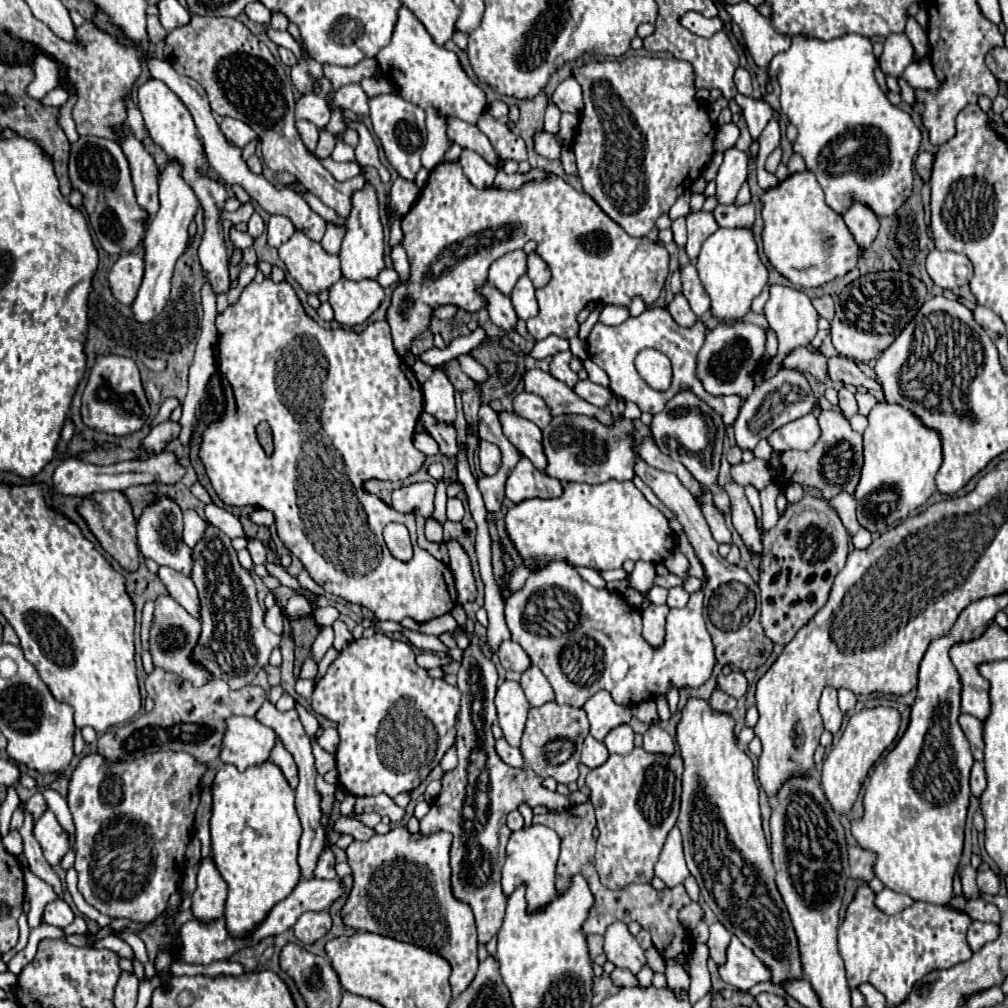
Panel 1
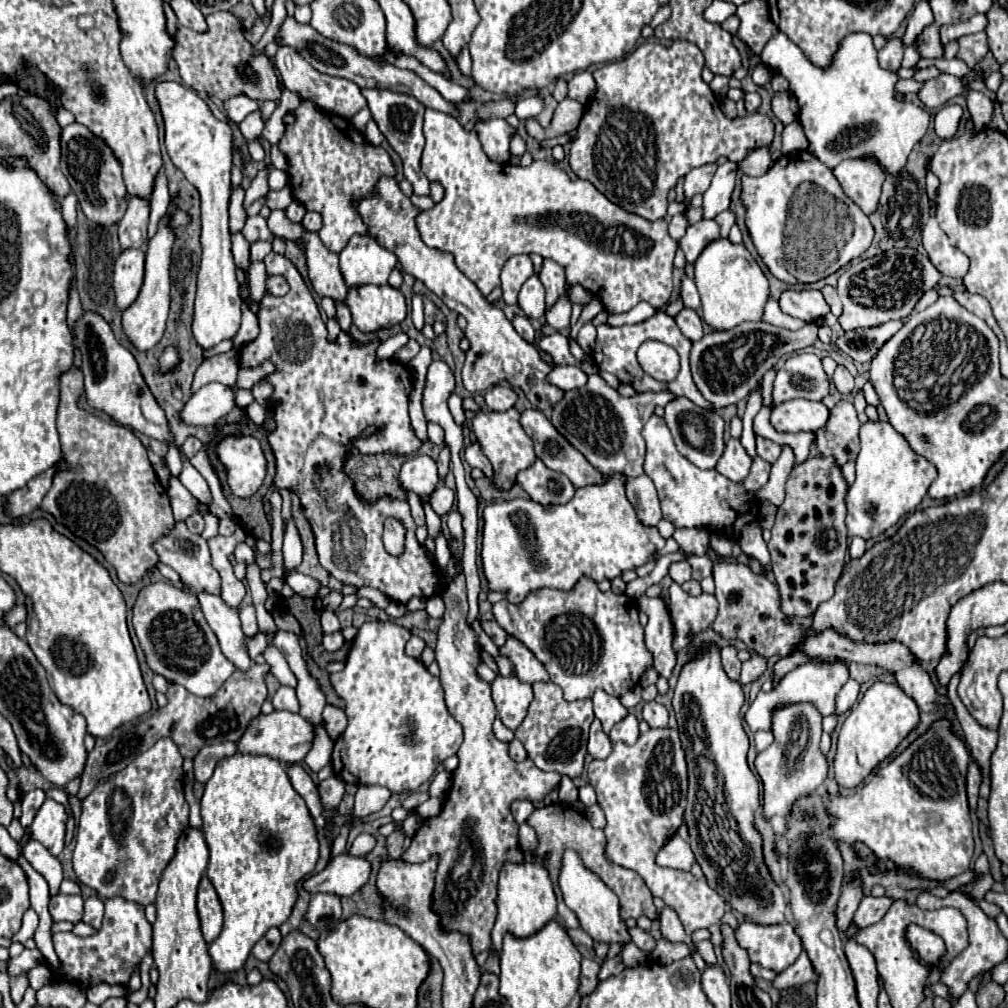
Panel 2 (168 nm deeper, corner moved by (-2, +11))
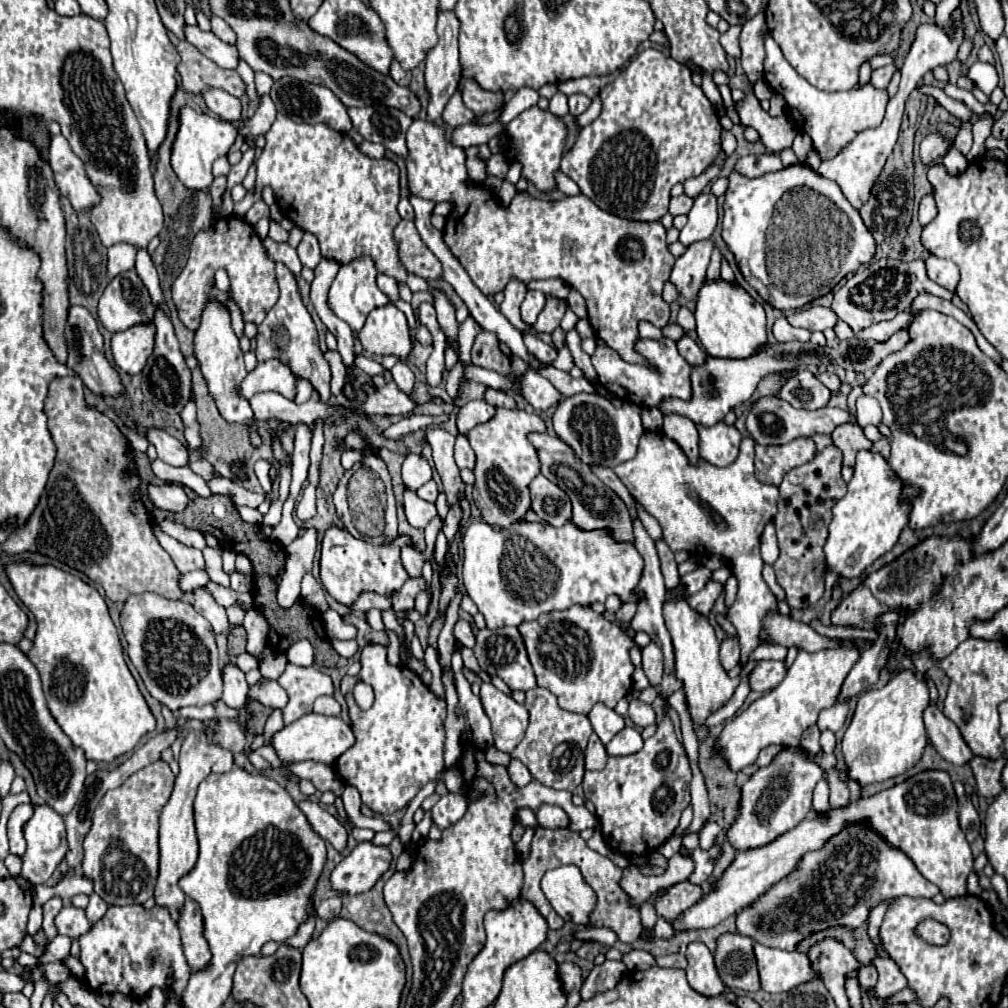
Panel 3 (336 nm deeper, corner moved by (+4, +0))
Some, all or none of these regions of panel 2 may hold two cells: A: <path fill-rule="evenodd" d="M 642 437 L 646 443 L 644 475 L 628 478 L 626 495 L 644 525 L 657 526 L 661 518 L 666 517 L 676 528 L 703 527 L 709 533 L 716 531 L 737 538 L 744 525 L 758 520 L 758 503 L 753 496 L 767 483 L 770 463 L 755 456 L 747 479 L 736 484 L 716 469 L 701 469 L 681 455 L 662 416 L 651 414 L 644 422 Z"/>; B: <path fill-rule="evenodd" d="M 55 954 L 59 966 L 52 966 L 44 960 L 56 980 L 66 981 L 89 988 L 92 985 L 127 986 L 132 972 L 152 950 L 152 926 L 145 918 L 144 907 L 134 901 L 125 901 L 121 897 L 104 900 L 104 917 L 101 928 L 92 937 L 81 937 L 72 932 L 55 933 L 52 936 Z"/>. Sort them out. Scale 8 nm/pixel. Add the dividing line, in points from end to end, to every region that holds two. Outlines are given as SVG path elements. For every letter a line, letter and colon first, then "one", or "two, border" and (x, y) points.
A: two, border (644, 474), (649, 477), (654, 485), (662, 516)
B: one

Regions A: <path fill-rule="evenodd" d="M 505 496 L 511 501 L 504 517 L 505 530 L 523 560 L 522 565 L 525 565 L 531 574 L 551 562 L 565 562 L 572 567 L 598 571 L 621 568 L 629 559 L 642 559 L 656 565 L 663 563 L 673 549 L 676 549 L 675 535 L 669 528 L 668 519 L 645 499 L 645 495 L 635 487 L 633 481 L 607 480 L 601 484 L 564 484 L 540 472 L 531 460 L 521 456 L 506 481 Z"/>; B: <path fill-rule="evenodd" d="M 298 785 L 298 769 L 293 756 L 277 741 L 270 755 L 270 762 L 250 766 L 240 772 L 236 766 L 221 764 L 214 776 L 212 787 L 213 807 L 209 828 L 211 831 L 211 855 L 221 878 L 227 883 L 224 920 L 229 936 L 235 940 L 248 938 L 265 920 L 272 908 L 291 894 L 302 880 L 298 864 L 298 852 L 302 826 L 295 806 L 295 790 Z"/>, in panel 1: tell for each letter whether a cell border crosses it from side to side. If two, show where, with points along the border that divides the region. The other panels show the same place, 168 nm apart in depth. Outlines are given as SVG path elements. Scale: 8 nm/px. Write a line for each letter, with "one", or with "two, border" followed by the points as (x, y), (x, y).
A: two, border (565, 484), (561, 494), (557, 497), (532, 497), (511, 504)
B: two, border (270, 761), (278, 768), (294, 791)

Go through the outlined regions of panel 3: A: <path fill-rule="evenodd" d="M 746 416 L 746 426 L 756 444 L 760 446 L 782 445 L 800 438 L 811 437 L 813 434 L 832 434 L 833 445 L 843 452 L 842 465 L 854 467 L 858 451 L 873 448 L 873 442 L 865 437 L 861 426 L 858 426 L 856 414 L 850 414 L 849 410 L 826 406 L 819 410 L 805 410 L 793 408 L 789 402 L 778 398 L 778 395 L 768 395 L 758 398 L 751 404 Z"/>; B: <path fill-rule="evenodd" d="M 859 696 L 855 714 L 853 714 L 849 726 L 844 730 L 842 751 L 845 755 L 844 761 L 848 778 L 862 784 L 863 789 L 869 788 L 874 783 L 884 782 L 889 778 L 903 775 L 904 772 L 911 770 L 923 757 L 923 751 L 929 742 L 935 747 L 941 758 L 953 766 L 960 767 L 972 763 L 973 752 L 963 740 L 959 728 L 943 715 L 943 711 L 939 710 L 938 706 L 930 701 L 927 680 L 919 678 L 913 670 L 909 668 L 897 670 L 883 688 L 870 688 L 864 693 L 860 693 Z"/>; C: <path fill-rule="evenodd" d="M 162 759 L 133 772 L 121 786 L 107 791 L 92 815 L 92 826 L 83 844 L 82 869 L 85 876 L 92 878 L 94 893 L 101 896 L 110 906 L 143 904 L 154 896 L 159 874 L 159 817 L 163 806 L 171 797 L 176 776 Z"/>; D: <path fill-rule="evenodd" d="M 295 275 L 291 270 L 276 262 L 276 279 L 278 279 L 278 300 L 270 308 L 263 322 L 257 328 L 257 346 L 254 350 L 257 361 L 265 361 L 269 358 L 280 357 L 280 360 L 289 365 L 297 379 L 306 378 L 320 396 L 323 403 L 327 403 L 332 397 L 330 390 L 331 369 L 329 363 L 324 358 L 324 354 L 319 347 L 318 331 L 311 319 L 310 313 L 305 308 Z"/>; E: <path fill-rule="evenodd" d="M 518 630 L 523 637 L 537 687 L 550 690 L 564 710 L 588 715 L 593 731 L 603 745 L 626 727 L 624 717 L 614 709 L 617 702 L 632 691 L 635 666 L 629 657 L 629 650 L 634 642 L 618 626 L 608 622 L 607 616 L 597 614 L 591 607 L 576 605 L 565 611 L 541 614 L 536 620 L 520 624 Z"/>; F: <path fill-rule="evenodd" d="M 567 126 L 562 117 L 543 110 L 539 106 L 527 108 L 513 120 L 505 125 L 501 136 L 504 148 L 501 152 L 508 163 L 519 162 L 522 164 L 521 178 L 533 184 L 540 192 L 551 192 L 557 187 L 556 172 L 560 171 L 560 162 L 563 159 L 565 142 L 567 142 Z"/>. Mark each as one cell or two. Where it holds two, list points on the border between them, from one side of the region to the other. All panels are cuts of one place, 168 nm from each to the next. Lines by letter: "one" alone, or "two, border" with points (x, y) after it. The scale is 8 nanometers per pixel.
A: two, border (857, 425), (850, 422), (843, 423), (832, 433)
B: two, border (930, 701), (922, 714), (924, 728), (929, 741)
C: one
D: one
E: two, border (613, 709), (598, 702), (588, 712), (588, 715)
F: one

